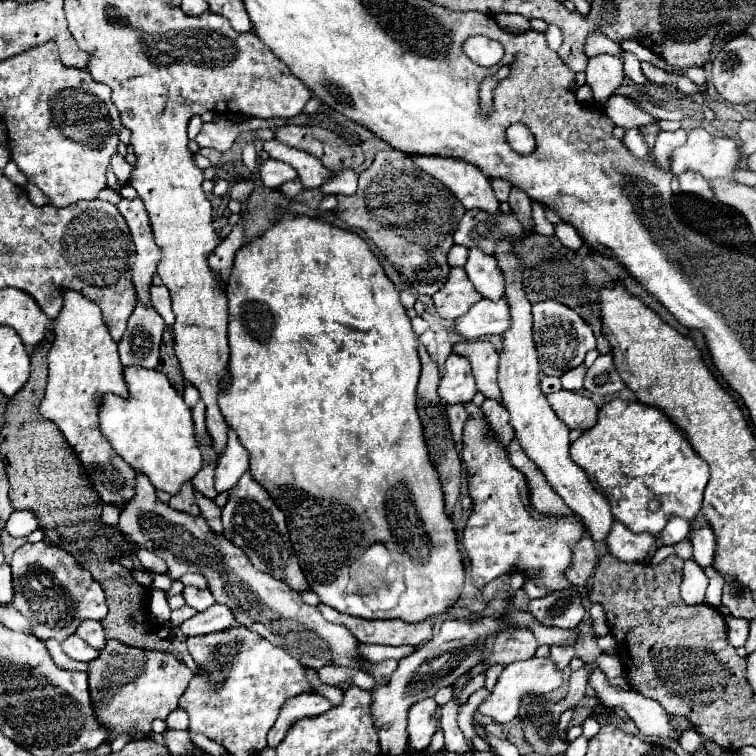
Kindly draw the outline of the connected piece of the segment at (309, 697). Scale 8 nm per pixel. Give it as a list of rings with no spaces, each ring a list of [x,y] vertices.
[[[303,693],[303,695],[287,699],[287,703],[283,703],[283,707],[279,711],[275,725],[271,727],[271,731],[267,735],[267,745],[277,747],[279,739],[285,737],[285,733],[289,731],[289,727],[295,721],[299,721],[303,717],[311,717],[311,715],[321,715],[329,707],[331,707],[331,703],[325,697],[315,695],[315,693]]]

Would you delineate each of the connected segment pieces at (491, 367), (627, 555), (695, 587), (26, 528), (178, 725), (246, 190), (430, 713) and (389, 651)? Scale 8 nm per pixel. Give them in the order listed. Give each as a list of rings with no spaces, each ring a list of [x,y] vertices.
[[[461,341],[453,345],[453,353],[459,353],[471,361],[473,377],[477,381],[477,389],[485,397],[501,399],[497,387],[497,371],[499,371],[499,351],[489,341]]]
[[[617,519],[611,525],[611,531],[605,537],[607,549],[611,555],[625,563],[645,563],[657,551],[657,541],[649,533],[633,533]]]
[[[685,561],[683,569],[683,583],[681,583],[681,597],[687,605],[705,603],[705,589],[707,577],[703,569],[695,561]]]
[[[13,511],[11,517],[7,519],[7,533],[11,537],[20,538],[28,537],[31,534],[31,531],[37,529],[37,521],[35,521],[35,515],[31,511]]]
[[[183,709],[171,711],[169,729],[189,729],[189,715]]]
[[[237,179],[231,185],[231,189],[229,189],[229,197],[232,200],[239,201],[243,205],[247,201],[247,197],[251,195],[253,187],[255,187],[255,181],[251,181],[251,179]]]
[[[427,697],[415,705],[411,705],[411,711],[407,713],[407,731],[409,731],[409,741],[411,747],[421,751],[429,745],[435,729],[437,729],[437,719],[435,719],[435,699]]]
[[[359,645],[359,653],[371,661],[381,663],[385,659],[403,659],[413,653],[417,647],[381,647],[381,645]]]

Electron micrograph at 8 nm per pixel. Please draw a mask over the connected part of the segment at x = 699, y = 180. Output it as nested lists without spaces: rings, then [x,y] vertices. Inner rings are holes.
[[[685,171],[683,175],[677,177],[679,183],[681,183],[681,191],[685,193],[691,193],[691,195],[699,195],[703,199],[711,199],[713,197],[713,189],[711,185],[695,171]]]

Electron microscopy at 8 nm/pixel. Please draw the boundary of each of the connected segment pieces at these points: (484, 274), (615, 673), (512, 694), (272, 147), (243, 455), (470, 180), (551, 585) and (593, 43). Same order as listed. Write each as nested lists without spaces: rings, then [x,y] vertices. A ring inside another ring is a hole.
[[[479,247],[469,249],[467,265],[463,267],[473,281],[475,289],[487,299],[499,299],[505,291],[505,277],[499,271],[497,259],[493,255],[483,255]]]
[[[605,653],[597,657],[597,665],[609,675],[609,679],[619,677],[621,671],[623,671],[623,663],[619,663],[617,657],[611,657],[611,655],[605,655]]]
[[[527,659],[527,661],[519,661],[519,663],[511,663],[503,669],[503,673],[497,679],[497,685],[493,687],[489,699],[485,703],[479,705],[479,711],[483,715],[493,717],[497,723],[509,723],[511,719],[517,717],[519,713],[519,703],[527,697],[527,695],[545,695],[551,693],[553,689],[557,689],[563,681],[563,675],[555,669],[553,661],[547,659]]]
[[[265,141],[263,149],[269,153],[271,159],[283,161],[297,169],[299,181],[305,185],[305,189],[321,187],[333,175],[333,171],[327,171],[327,167],[323,167],[323,163],[319,163],[319,159],[315,159],[313,155],[307,155],[305,151],[299,149],[291,149],[279,141]]]
[[[229,427],[227,429],[227,443],[225,449],[221,451],[217,459],[217,469],[215,469],[215,489],[229,491],[239,477],[249,469],[249,455],[245,447],[239,443],[235,431]]]
[[[413,155],[411,159],[415,159],[417,167],[449,187],[465,209],[483,209],[489,213],[499,211],[491,181],[473,163],[439,155]]]
[[[475,403],[464,405],[469,411],[469,419],[463,427],[463,465],[467,471],[467,485],[469,485],[469,497],[473,499],[473,513],[467,519],[467,525],[463,529],[463,547],[471,563],[471,577],[475,587],[483,587],[499,573],[509,573],[517,563],[517,573],[529,573],[529,577],[537,583],[537,587],[547,587],[551,591],[567,589],[571,583],[567,583],[565,571],[573,563],[573,549],[579,543],[579,539],[587,533],[585,523],[577,515],[543,515],[531,507],[531,499],[527,499],[527,479],[511,467],[507,459],[507,447],[501,443],[499,437],[491,431],[491,425],[487,423],[481,407]]]
[[[593,33],[591,39],[587,39],[587,45],[585,45],[585,53],[589,57],[597,57],[597,55],[613,55],[617,59],[625,59],[625,51],[621,49],[619,43],[611,41],[611,39],[605,39],[601,33]]]

